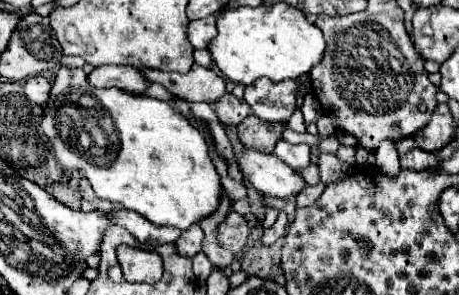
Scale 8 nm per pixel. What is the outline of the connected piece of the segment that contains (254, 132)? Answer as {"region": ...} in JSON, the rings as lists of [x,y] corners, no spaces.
{"region":[[[248,115],[236,129],[244,147],[256,149],[262,153],[272,153],[276,141],[282,137],[280,123],[262,123],[254,115]]]}

